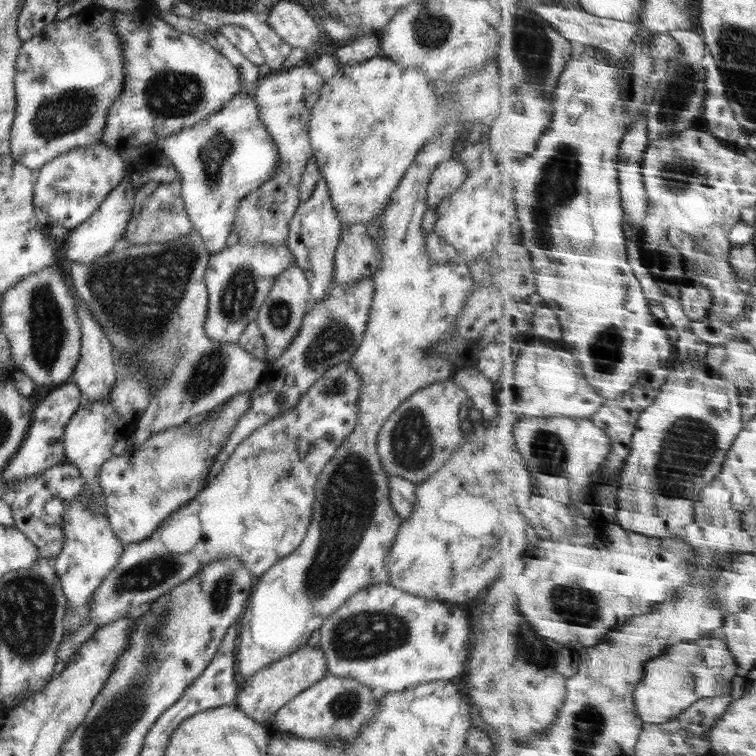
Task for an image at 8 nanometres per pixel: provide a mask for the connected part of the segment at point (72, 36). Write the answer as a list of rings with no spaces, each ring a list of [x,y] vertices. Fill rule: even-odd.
[[[88,6],[66,20],[54,20],[40,35],[21,43],[14,77],[15,117],[9,142],[16,162],[36,172],[66,151],[102,143],[109,108],[125,85],[122,47],[112,27],[115,12],[113,8]]]

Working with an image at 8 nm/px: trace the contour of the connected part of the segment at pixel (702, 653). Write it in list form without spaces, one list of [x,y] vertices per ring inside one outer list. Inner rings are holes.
[[[720,633],[672,646],[668,653],[647,662],[645,670],[647,676],[636,685],[635,697],[639,717],[652,724],[670,722],[703,698],[728,696],[734,678],[742,673],[736,655]]]

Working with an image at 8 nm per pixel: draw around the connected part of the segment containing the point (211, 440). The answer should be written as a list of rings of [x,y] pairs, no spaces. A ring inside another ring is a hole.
[[[252,391],[240,393],[219,405],[198,421],[156,433],[142,445],[124,455],[112,455],[99,469],[105,514],[115,535],[124,544],[148,538],[168,516],[197,498],[198,491],[208,482],[208,471],[215,456],[236,430],[238,419],[250,408]]]

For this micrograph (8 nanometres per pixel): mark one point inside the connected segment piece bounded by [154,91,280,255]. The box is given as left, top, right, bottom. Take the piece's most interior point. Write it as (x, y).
(226, 155)

